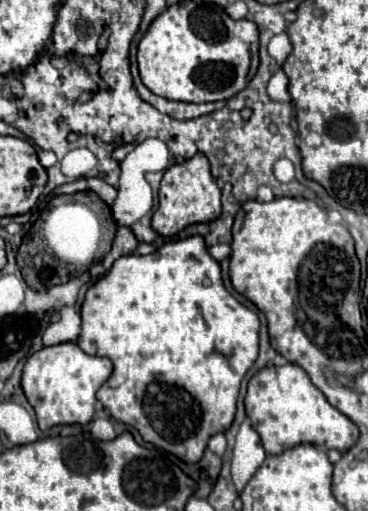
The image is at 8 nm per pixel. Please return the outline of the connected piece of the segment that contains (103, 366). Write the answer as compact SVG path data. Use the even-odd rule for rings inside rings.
M75 342L45 346L29 356L23 368L21 386L29 404L35 408L39 428L47 430L57 424L87 424L95 412L95 394L111 376L111 370L113 364L109 358L89 356Z

